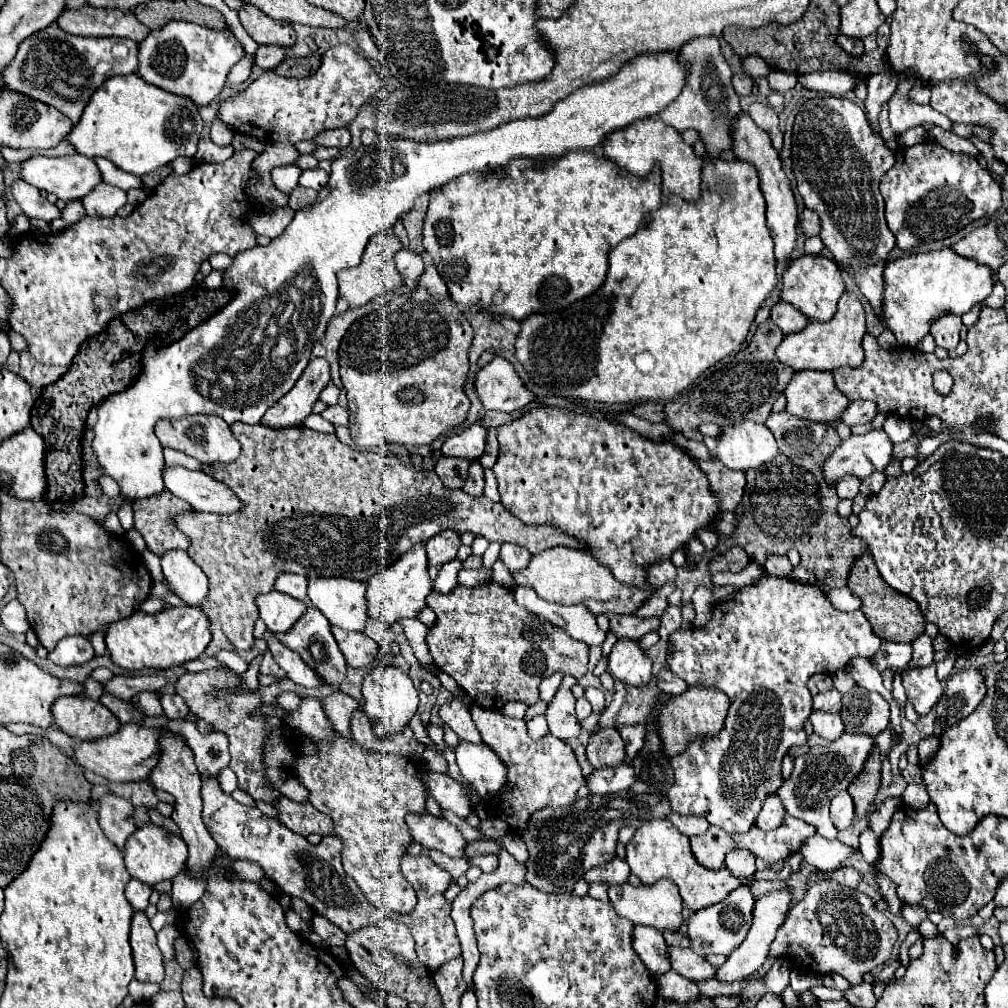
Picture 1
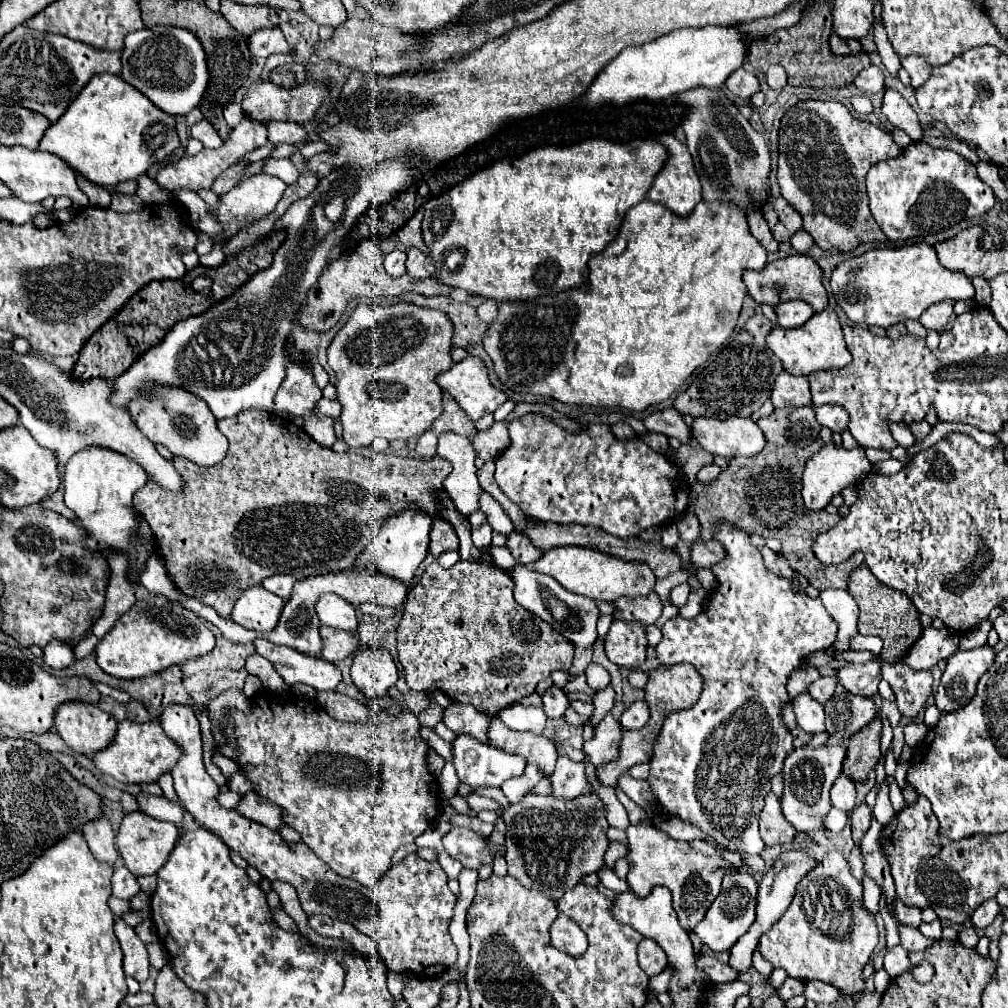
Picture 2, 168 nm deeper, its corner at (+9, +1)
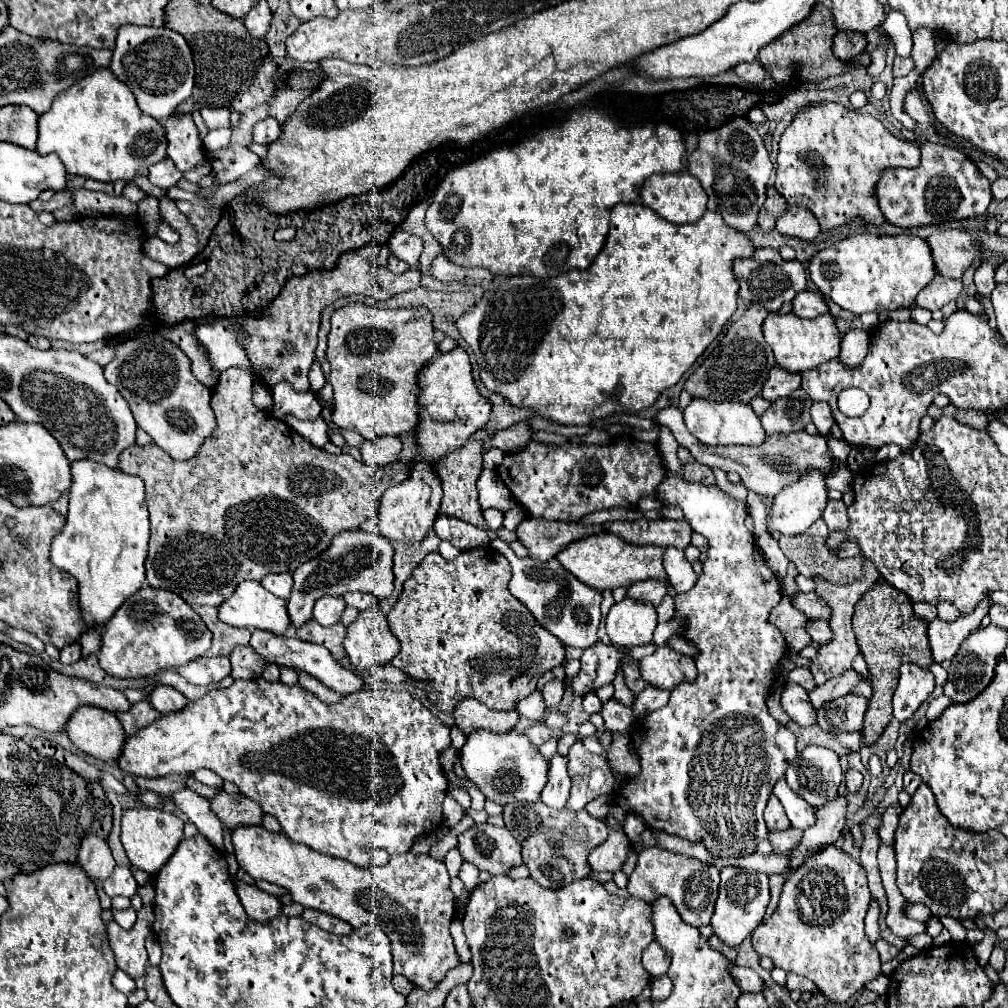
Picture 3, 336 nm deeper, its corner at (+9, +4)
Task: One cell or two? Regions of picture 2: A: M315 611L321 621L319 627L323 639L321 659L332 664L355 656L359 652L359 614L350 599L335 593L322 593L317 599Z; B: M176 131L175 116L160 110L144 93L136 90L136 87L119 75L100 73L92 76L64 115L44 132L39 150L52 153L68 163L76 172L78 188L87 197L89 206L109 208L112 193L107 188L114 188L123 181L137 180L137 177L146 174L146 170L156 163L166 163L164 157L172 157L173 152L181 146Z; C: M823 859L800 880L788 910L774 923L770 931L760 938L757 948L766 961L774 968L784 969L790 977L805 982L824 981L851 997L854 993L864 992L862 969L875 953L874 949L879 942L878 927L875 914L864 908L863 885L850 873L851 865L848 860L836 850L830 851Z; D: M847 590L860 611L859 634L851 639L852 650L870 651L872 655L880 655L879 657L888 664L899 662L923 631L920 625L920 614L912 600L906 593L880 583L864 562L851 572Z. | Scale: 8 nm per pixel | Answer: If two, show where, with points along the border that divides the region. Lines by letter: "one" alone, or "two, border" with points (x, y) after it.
A: two, border (321, 625), (324, 624), (341, 630), (356, 630)
B: two, border (76, 172), (81, 172), (106, 188)
C: one
D: two, border (859, 634), (876, 635), (882, 642), (880, 654)

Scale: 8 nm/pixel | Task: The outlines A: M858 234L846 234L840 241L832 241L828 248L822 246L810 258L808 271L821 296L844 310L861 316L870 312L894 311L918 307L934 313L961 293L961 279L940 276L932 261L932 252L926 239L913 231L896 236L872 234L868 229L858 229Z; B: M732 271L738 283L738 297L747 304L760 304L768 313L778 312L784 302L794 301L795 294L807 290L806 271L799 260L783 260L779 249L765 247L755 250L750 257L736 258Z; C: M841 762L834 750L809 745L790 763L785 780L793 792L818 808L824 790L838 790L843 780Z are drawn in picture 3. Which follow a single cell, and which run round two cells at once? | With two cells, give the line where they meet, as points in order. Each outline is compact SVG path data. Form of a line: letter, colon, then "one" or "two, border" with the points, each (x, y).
A: two, border (936, 273), (915, 296), (913, 302), (915, 306)
B: one
C: one

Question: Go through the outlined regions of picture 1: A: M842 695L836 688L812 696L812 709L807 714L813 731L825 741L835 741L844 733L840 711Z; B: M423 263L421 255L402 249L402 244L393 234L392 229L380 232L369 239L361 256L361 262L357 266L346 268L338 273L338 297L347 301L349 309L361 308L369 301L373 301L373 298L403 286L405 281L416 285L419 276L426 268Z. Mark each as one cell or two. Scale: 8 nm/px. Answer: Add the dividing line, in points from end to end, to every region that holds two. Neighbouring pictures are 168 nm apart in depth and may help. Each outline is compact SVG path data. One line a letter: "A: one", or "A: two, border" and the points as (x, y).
A: two, border (812, 709), (826, 711), (839, 713)
B: two, border (402, 249), (393, 256), (393, 260), (397, 270), (406, 280)

